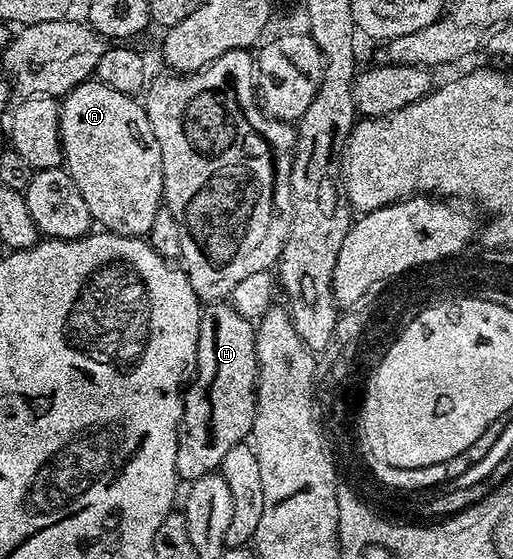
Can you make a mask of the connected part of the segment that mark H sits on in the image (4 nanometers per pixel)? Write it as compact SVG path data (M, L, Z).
M212 302L201 311L200 329L198 330L198 350L196 351L196 370L184 392L184 413L180 419L180 433L178 434L178 458L176 459L176 475L181 481L191 482L202 478L207 472L219 469L222 458L226 458L226 450L230 446L245 443L252 431L252 419L256 413L256 334L253 321L237 315L227 303Z

